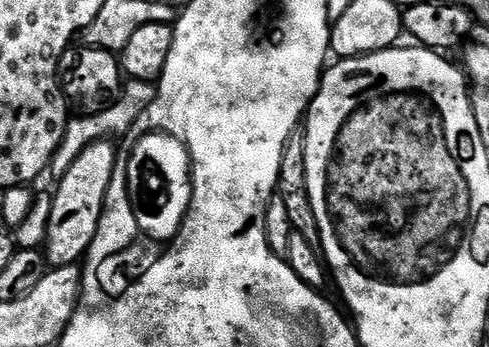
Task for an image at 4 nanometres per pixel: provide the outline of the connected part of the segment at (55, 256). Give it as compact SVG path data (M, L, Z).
M104 139L87 146L87 150L75 158L71 170L56 181L57 192L52 193L51 222L47 222L47 238L43 245L45 259L53 268L77 264L89 251L95 230L99 228L99 218L103 214L111 174L117 161L117 148L109 144L112 143Z

